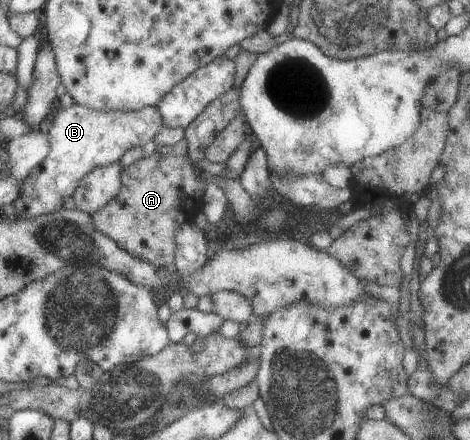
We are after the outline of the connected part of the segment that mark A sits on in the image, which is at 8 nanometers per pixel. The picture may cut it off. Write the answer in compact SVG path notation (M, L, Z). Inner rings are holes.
M156 152L145 159L137 159L120 172L121 188L115 198L89 215L92 227L128 255L173 272L175 231L184 222L191 221L203 204L204 191L198 177L186 155Z

